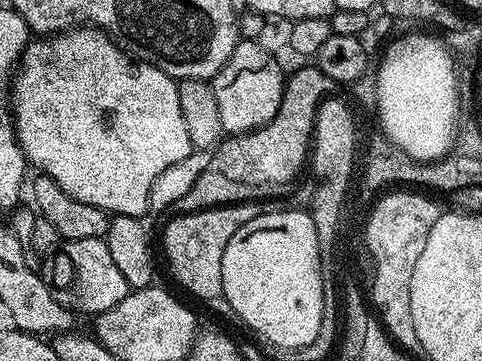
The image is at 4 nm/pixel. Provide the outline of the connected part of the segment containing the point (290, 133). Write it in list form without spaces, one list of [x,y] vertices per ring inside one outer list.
[[[318,67],[311,69],[299,69],[295,74],[288,76],[285,81],[281,107],[275,118],[268,125],[259,129],[253,129],[250,133],[237,133],[228,136],[215,146],[211,154],[213,167],[233,179],[239,181],[251,181],[251,183],[265,183],[265,181],[279,181],[285,183],[287,178],[302,167],[302,163],[309,150],[312,148],[312,134],[315,132],[315,112],[319,104],[333,89],[333,82],[326,77]]]

